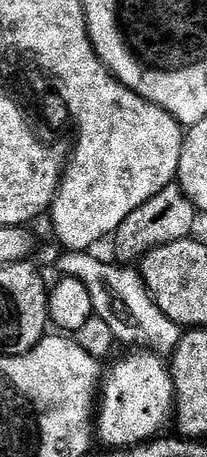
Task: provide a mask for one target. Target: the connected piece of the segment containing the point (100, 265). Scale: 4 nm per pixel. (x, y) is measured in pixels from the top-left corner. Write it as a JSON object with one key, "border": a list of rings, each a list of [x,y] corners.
{"border":[[[67,251],[62,254],[63,255],[56,262],[57,273],[63,276],[76,277],[86,286],[86,290],[90,293],[93,315],[104,320],[104,322],[110,326],[110,330],[112,330],[115,339],[119,343],[124,342],[126,344],[132,344],[128,346],[137,346],[160,354],[168,354],[175,351],[177,345],[180,344],[182,335],[181,325],[174,323],[172,319],[162,313],[161,308],[158,307],[149,294],[149,290],[147,286],[145,286],[145,282],[137,269],[130,266],[115,263],[112,263],[112,265],[102,262],[92,256],[94,254],[90,252]]]}

